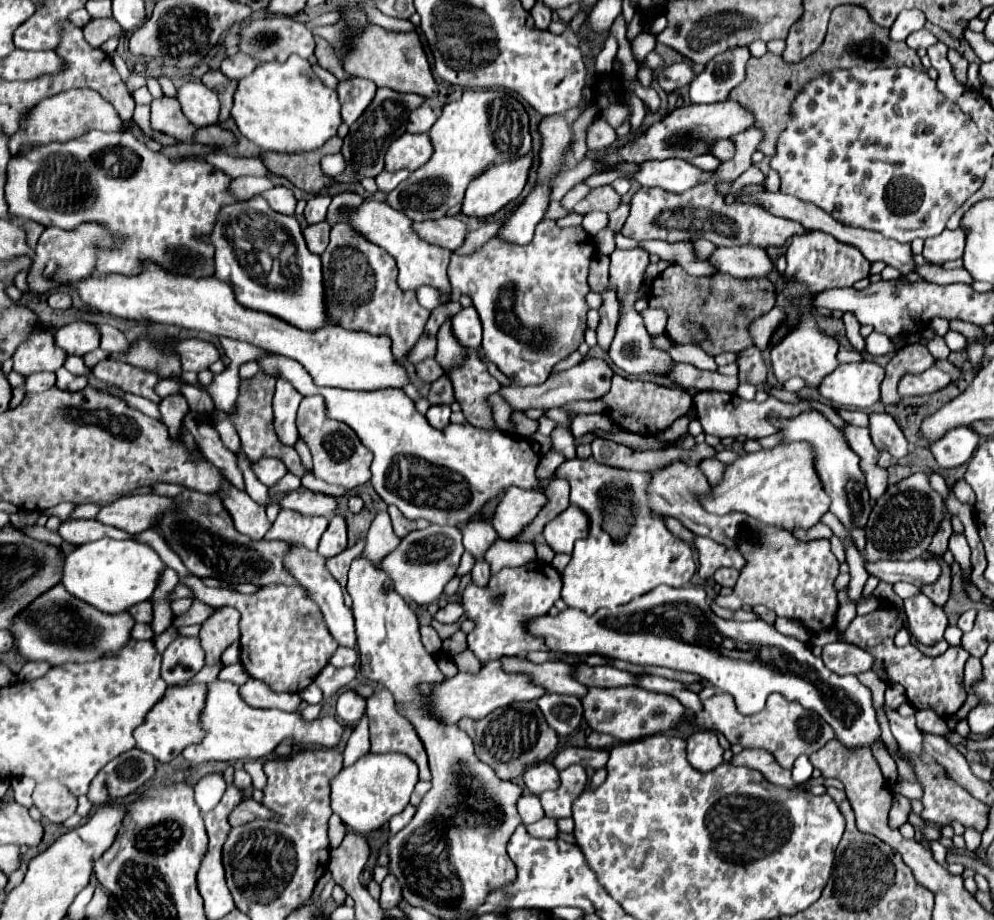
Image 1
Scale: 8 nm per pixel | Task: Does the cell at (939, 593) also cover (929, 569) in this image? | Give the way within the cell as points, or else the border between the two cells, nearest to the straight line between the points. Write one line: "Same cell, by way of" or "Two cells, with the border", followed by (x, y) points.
Two cells, with the border (921, 589), (925, 587), (925, 585), (934, 585), (939, 580), (939, 577), (942, 576), (942, 565), (934, 557)

